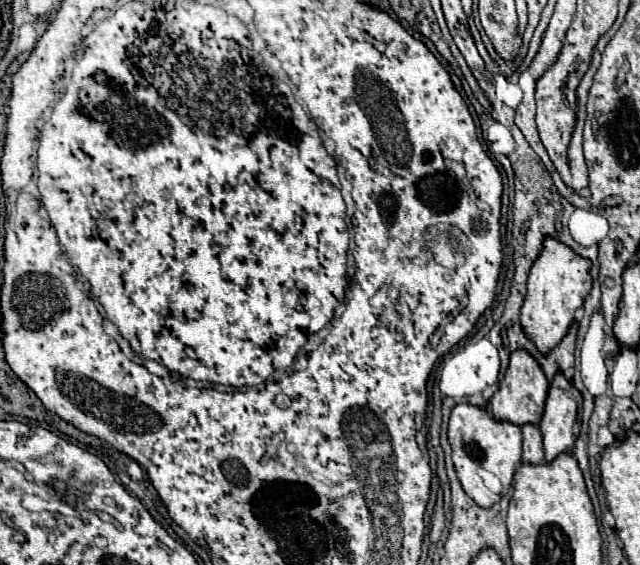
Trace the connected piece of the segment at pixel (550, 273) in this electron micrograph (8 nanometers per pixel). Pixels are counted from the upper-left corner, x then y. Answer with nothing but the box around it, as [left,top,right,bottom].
[520,237,592,353]

